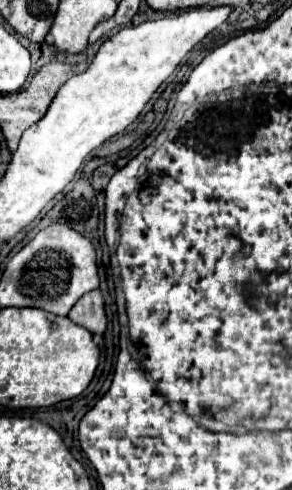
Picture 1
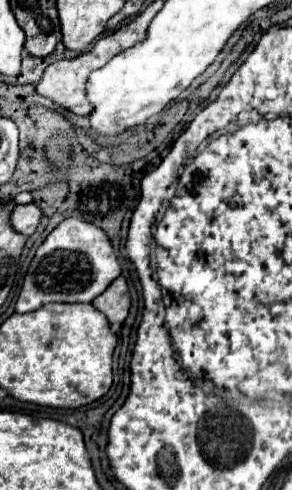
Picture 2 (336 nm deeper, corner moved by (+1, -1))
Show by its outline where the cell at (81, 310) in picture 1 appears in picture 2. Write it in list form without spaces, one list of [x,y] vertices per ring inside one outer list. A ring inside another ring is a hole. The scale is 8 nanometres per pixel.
[[[124,276],[116,278],[116,282],[112,282],[112,286],[108,286],[108,290],[104,294],[100,294],[100,298],[96,298],[92,304],[112,324],[114,322],[124,322],[128,312],[130,312],[130,294],[128,294],[126,278]]]

